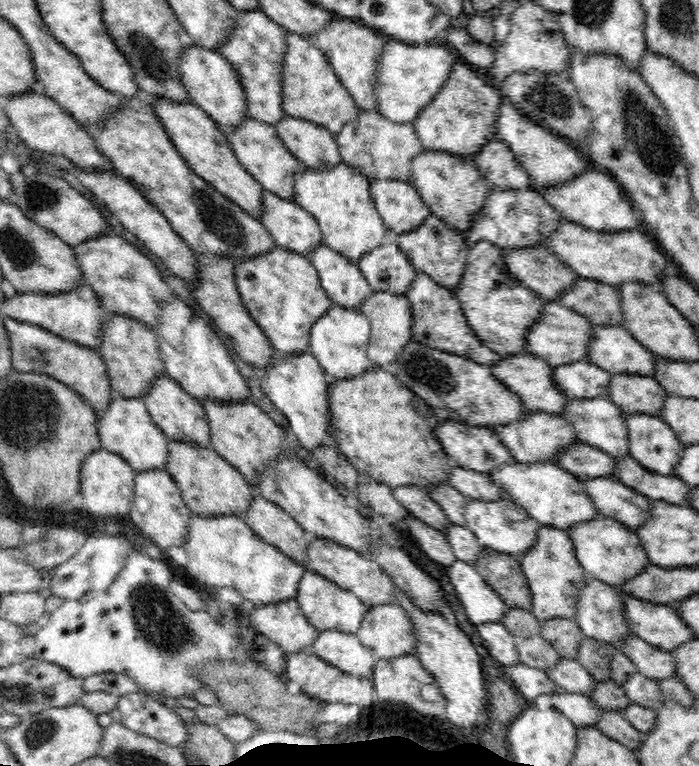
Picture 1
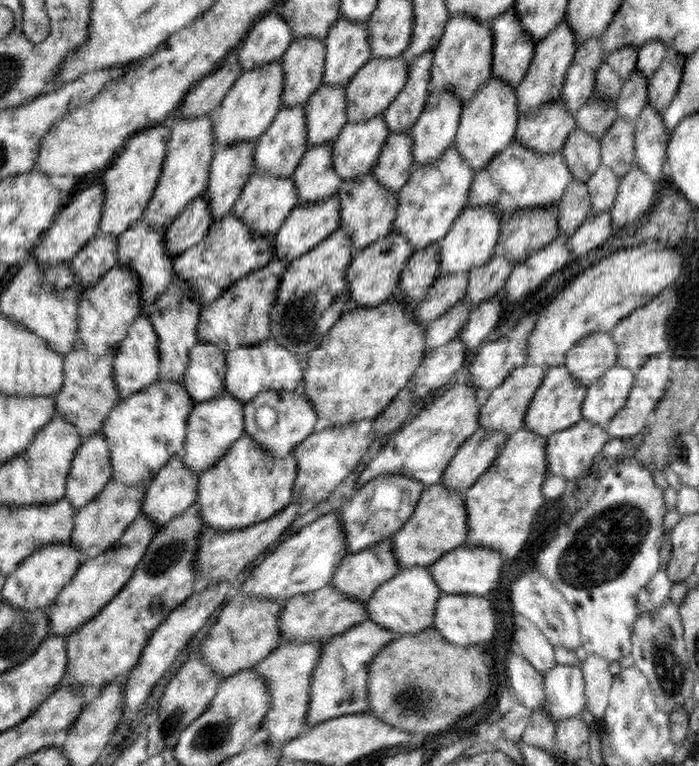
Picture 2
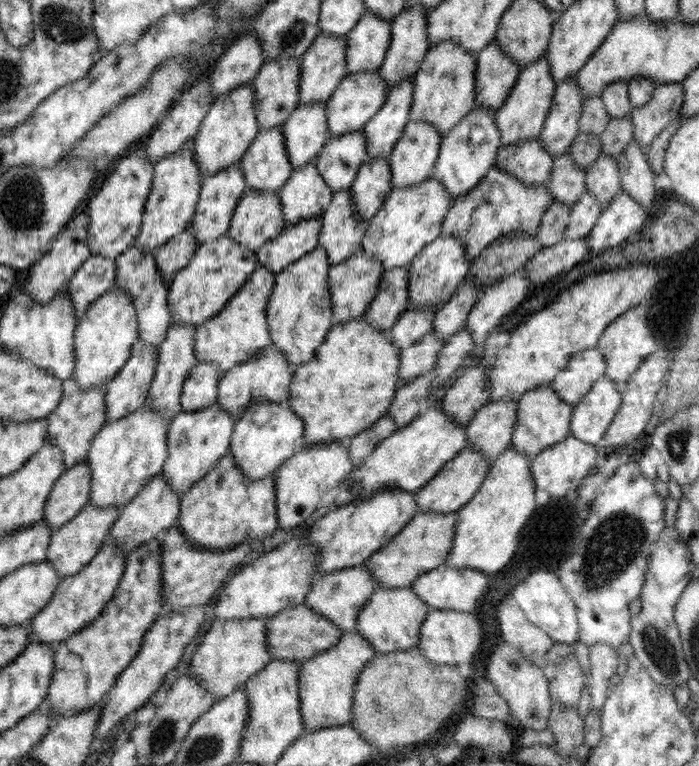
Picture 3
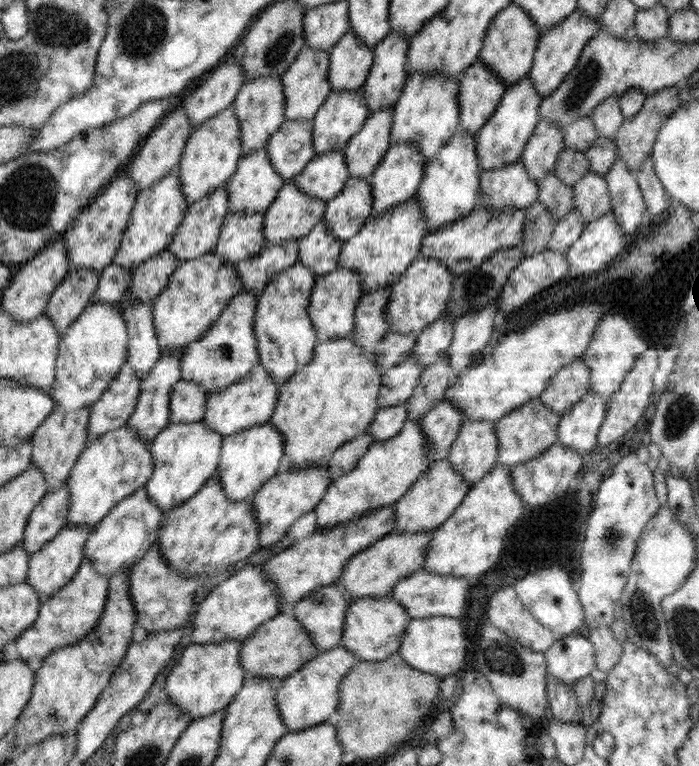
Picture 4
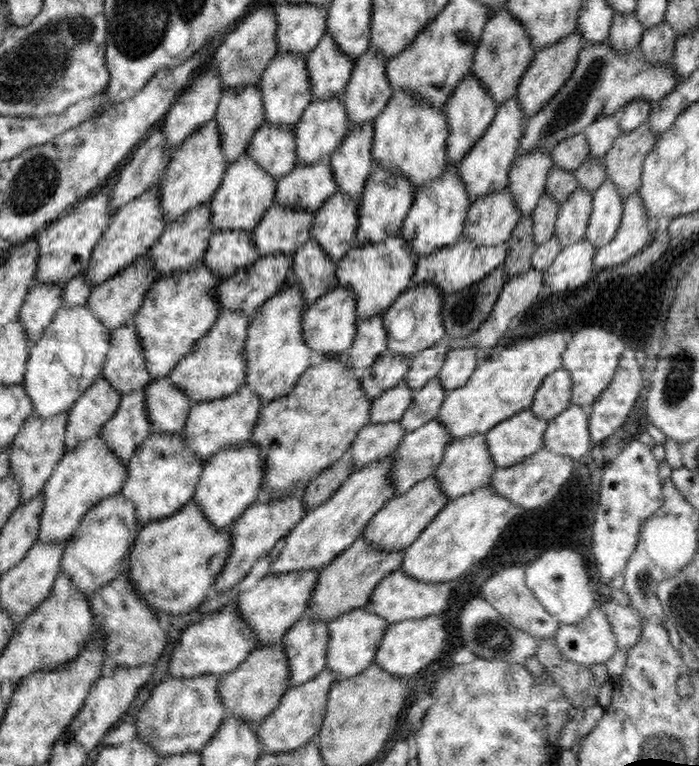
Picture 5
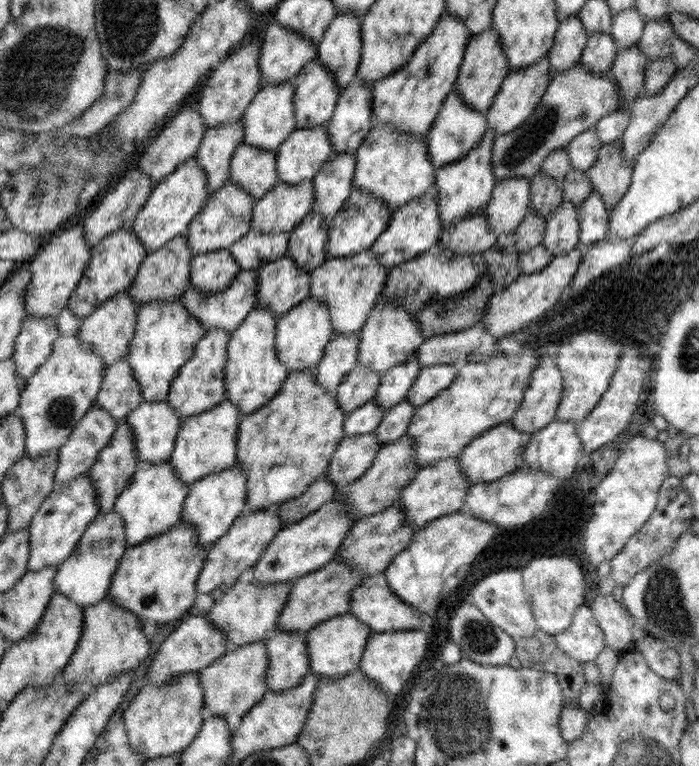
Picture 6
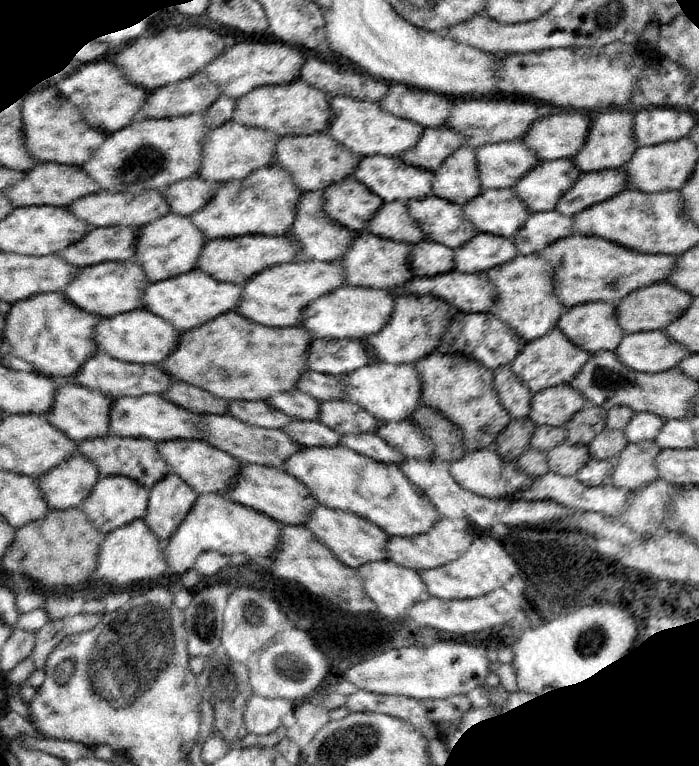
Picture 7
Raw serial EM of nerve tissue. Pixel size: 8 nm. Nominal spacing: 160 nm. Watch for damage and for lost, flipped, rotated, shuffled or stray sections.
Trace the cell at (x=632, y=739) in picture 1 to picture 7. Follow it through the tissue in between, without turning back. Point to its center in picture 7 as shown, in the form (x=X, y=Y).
(x=634, y=467)

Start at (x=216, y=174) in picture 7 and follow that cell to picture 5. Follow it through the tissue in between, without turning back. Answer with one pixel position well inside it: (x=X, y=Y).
(x=114, y=302)

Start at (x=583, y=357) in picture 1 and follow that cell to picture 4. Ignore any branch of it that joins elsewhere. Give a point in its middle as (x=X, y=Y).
(x=242, y=237)

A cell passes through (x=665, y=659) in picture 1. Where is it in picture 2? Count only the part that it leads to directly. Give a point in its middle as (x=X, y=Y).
(x=580, y=83)

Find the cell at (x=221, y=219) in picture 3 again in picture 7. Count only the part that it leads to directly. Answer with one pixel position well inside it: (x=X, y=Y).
(x=314, y=163)

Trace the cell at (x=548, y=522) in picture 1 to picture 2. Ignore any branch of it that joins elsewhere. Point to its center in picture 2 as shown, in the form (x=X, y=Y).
(x=438, y=193)

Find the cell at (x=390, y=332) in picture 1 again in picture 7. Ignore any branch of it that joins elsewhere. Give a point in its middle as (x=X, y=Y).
(x=191, y=301)

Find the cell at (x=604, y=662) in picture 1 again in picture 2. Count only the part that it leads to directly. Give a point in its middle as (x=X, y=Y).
(x=596, y=116)

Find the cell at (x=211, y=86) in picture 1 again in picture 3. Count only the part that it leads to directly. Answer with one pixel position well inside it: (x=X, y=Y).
(x=15, y=600)

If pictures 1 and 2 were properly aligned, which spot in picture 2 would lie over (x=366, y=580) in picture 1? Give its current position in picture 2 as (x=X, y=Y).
(x=547, y=359)

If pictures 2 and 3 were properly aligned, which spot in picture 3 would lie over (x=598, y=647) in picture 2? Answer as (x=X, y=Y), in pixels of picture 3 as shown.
(x=602, y=655)

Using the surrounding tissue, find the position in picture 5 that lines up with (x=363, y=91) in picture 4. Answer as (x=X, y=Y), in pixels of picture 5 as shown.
(x=360, y=83)

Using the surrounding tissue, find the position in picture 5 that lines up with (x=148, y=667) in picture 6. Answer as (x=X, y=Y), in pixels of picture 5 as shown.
(x=142, y=680)

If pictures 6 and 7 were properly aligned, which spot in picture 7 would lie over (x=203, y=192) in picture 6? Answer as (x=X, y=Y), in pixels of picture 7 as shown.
(x=427, y=156)

